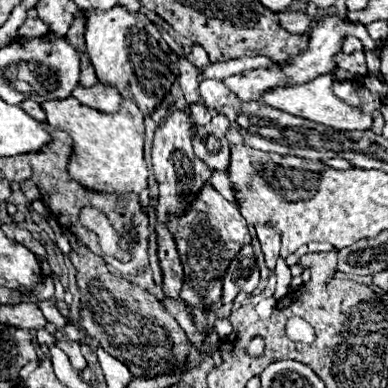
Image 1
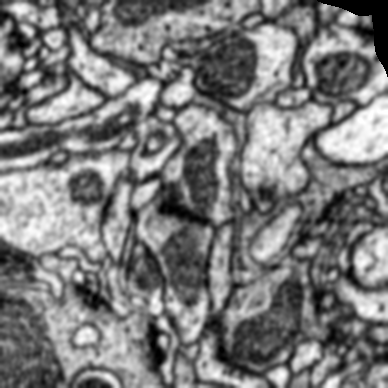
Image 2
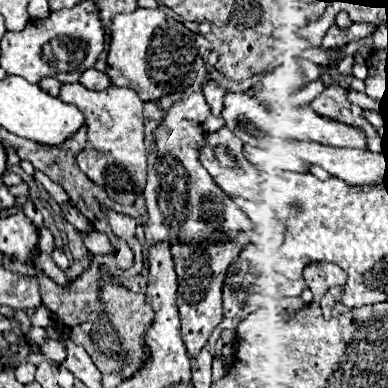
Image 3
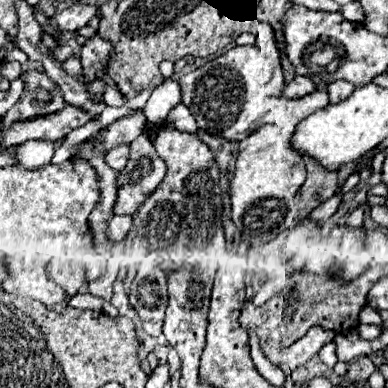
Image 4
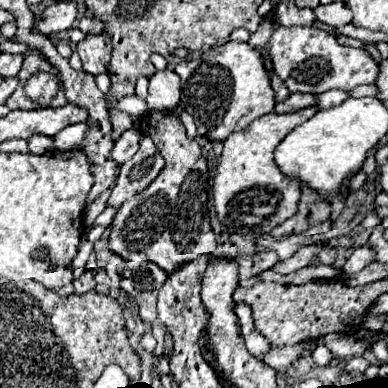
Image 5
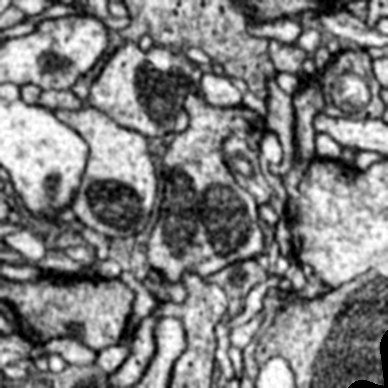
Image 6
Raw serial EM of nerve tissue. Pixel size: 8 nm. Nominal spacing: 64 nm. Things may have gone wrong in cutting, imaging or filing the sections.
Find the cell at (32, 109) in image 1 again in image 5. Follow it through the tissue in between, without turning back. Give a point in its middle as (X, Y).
(334, 97)

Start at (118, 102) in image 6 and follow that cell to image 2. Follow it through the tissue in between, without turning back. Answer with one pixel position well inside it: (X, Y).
(253, 68)

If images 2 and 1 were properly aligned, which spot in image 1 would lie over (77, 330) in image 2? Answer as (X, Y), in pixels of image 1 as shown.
(308, 327)

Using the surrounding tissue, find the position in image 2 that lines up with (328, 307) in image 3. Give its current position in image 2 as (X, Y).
(57, 289)

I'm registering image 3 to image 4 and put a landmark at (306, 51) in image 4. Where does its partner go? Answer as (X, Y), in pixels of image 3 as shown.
(86, 47)

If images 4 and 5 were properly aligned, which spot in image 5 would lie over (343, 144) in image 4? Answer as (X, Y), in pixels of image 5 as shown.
(340, 148)

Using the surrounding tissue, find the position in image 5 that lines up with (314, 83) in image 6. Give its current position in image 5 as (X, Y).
(75, 79)

